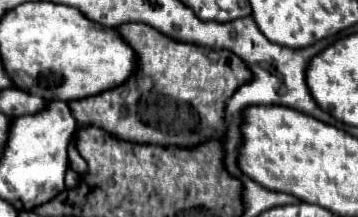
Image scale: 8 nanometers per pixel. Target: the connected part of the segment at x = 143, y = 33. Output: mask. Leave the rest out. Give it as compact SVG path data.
M125 23L117 27L119 35L137 55L137 71L121 85L107 89L103 93L69 101L73 115L77 117L77 129L85 125L95 125L105 129L117 139L135 141L135 143L153 143L153 145L175 145L175 147L193 147L209 139L219 139L225 131L223 107L233 91L251 79L245 63L227 49L209 49L191 43L179 43L163 35L161 31L145 25L145 23Z

